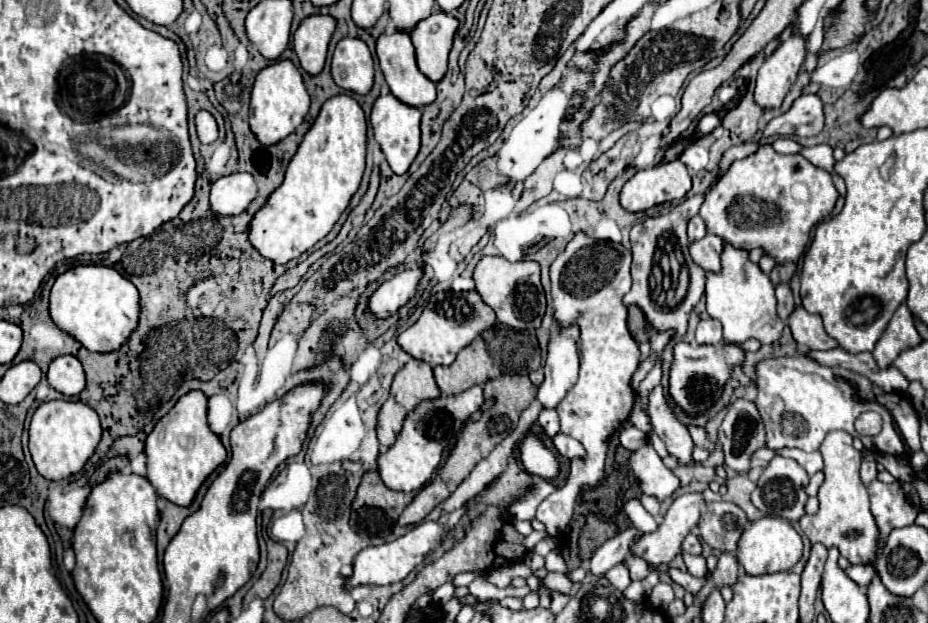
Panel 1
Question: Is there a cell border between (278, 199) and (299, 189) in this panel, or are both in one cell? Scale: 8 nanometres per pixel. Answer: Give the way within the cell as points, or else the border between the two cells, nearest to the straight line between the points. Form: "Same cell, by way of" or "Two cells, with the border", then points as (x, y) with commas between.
Same cell, by way of (289, 197)

